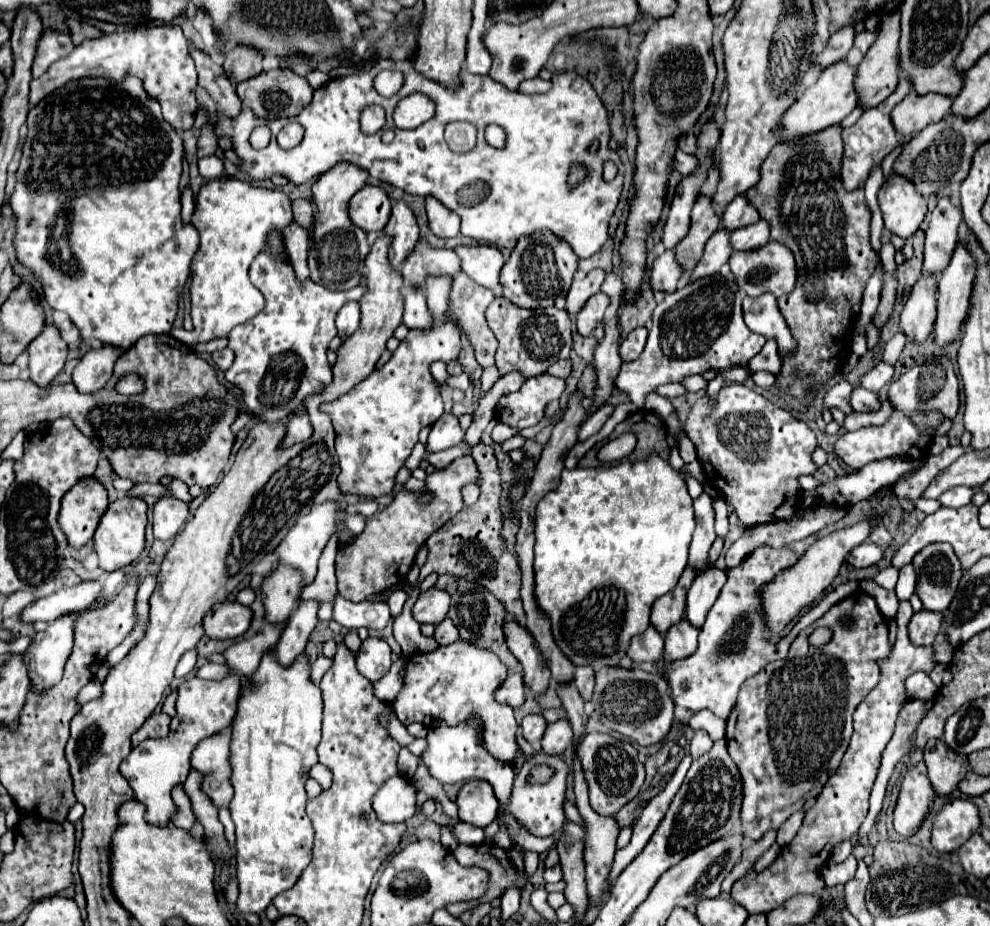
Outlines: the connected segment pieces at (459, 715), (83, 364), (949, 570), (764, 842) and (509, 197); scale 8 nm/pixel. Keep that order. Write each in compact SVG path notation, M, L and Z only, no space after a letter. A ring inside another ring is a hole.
M457 641L447 647L437 647L435 651L411 655L407 659L405 689L395 699L393 711L403 725L419 721L431 729L459 725L463 719L467 719L467 715L477 713L483 721L483 741L487 743L491 755L495 755L499 761L513 763L525 757L515 743L519 725L513 717L513 709L499 705L493 697L495 689L505 681L505 677L507 665L503 665L493 651L487 651L477 643Z
M103 345L99 349L87 351L77 367L73 369L73 383L81 393L95 393L105 387L113 375L115 361L121 357L123 349L113 345Z
M931 543L913 557L917 595L927 611L945 611L955 597L961 565L947 543Z
M769 831L759 841L754 842L750 848L743 851L741 861L722 882L723 891L730 892L733 883L744 877L746 872L753 867L755 860L776 842L776 836L777 831Z
M383 59L359 73L331 79L317 89L311 105L295 117L295 121L299 119L305 129L303 141L289 151L277 147L277 133L285 127L285 121L259 119L251 109L243 109L237 119L217 119L215 135L231 139L233 151L239 159L237 169L253 181L269 181L273 175L283 175L299 185L323 175L341 161L349 161L367 169L371 177L391 183L405 193L423 197L435 195L447 209L461 217L461 233L477 241L487 241L501 249L513 249L521 235L533 235L547 229L565 239L579 259L595 255L609 239L609 219L613 217L621 197L625 167L619 155L609 149L609 115L593 85L577 73L555 73L551 79L553 85L547 93L523 95L519 91L509 91L491 77L471 75L467 69L463 69L461 79L463 87L459 87L459 91L447 91L445 87L439 87L439 83L423 79L423 75L411 67L411 61L393 63ZM383 69L401 71L405 77L399 95L389 99L373 89L373 79ZM413 93L431 97L437 111L427 123L413 131L405 131L395 127L393 109L401 99ZM373 103L387 111L387 123L379 133L365 135L359 129L359 113L363 107ZM461 119L471 119L479 137L471 151L453 153L449 151L443 133L447 123ZM489 123L503 127L507 135L503 149L495 149L485 141L483 131ZM257 125L267 125L271 129L271 141L261 151L255 151L249 143L249 135ZM385 129L395 133L391 145L381 143ZM593 139L601 141L597 155L587 153ZM605 159L615 161L619 167L619 173L611 183L605 183L601 177ZM573 165L585 165L587 169L585 179L575 187L567 183Z

